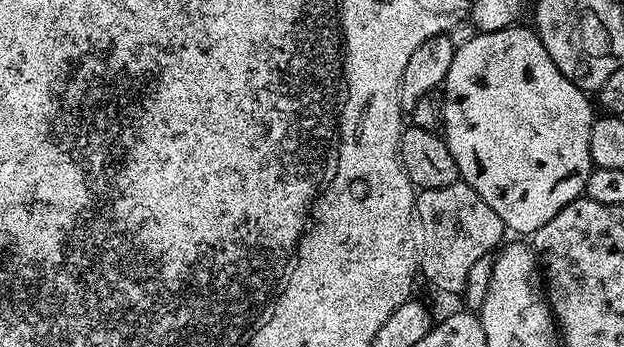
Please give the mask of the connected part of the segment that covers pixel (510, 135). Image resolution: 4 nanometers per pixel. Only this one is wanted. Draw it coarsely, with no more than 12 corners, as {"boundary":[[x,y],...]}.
{"boundary":[[531,28],[456,45],[442,136],[531,235],[594,168],[589,94]]}

